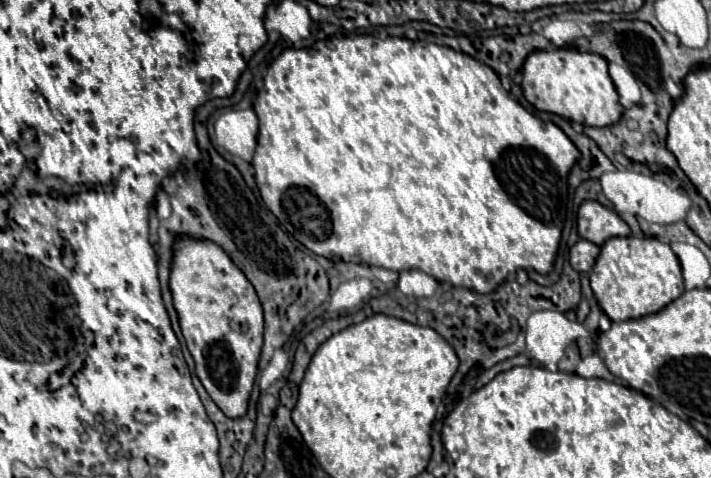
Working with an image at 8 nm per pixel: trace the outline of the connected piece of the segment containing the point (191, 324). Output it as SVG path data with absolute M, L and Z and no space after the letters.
M181 240L175 244L169 286L175 310L179 314L181 332L195 360L197 378L227 418L243 418L247 414L247 402L255 384L257 362L263 346L263 310L255 288L249 284L245 274L231 262L231 258L209 240Z

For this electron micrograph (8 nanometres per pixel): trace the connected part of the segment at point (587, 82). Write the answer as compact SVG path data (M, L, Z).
M573 48L539 50L529 54L521 74L521 88L527 102L541 112L553 112L571 122L597 128L605 128L605 124L617 124L617 120L621 120L621 112L625 112L603 56Z

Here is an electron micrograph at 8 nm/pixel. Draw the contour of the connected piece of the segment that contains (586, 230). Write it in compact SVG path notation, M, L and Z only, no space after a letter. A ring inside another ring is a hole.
M587 200L579 206L579 220L577 230L581 238L587 238L593 244L603 244L609 238L629 236L629 226L617 216L617 212L605 208L595 200Z

